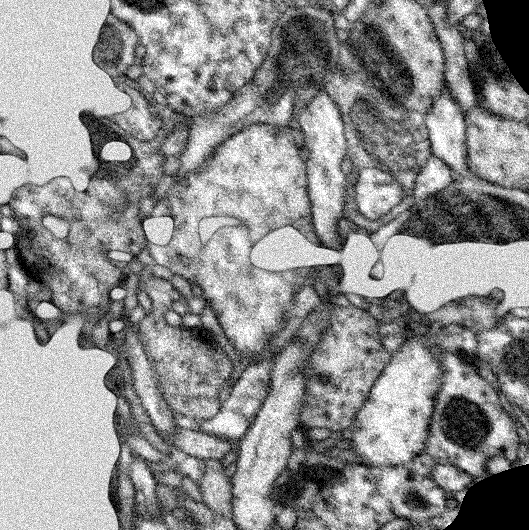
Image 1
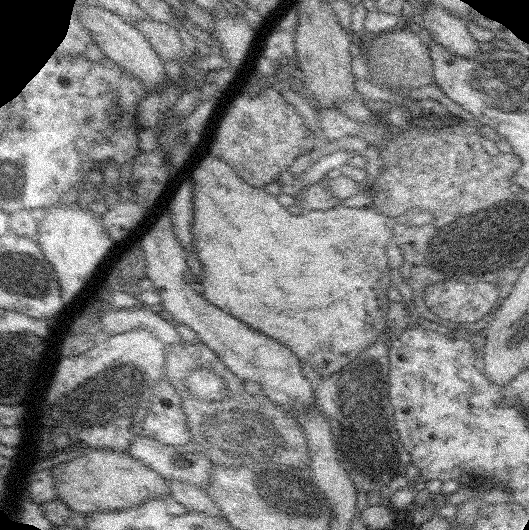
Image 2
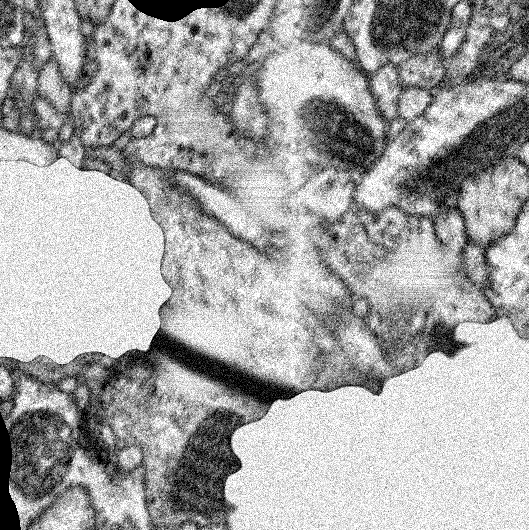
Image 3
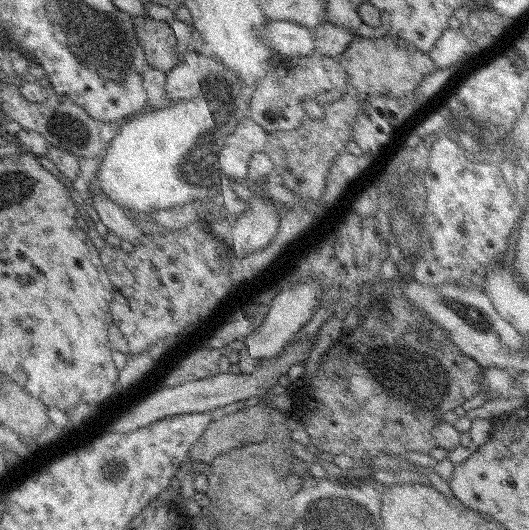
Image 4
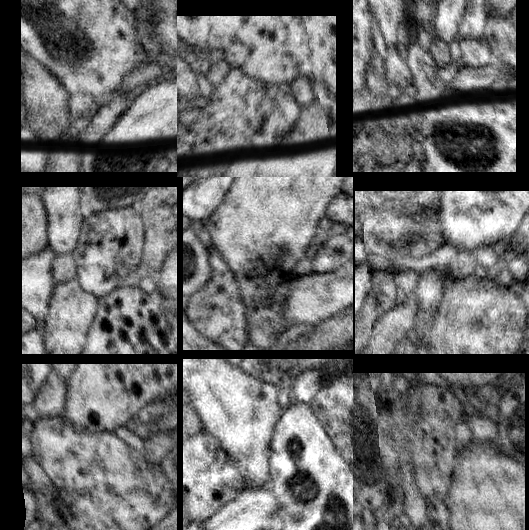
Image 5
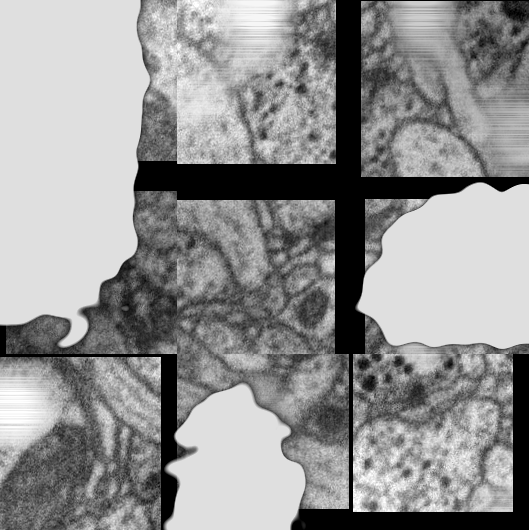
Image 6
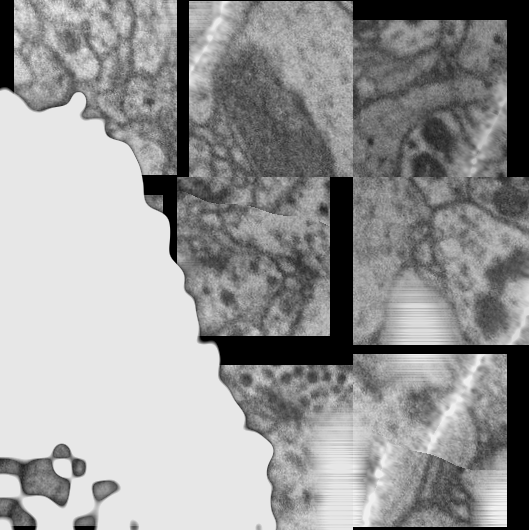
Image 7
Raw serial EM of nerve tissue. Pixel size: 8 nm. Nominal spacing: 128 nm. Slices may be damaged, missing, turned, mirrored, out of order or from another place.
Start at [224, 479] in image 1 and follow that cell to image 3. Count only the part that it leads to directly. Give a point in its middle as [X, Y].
[52, 88]

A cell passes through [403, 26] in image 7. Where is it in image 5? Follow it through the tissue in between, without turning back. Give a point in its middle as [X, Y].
[320, 294]

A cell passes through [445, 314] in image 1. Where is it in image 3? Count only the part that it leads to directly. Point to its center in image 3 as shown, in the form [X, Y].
[426, 69]

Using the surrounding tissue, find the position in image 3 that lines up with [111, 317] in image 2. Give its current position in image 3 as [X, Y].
[336, 159]

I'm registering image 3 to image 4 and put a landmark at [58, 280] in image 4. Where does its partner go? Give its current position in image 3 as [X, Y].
[167, 58]

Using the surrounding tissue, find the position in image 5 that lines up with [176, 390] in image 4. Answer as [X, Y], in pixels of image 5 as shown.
[405, 216]

